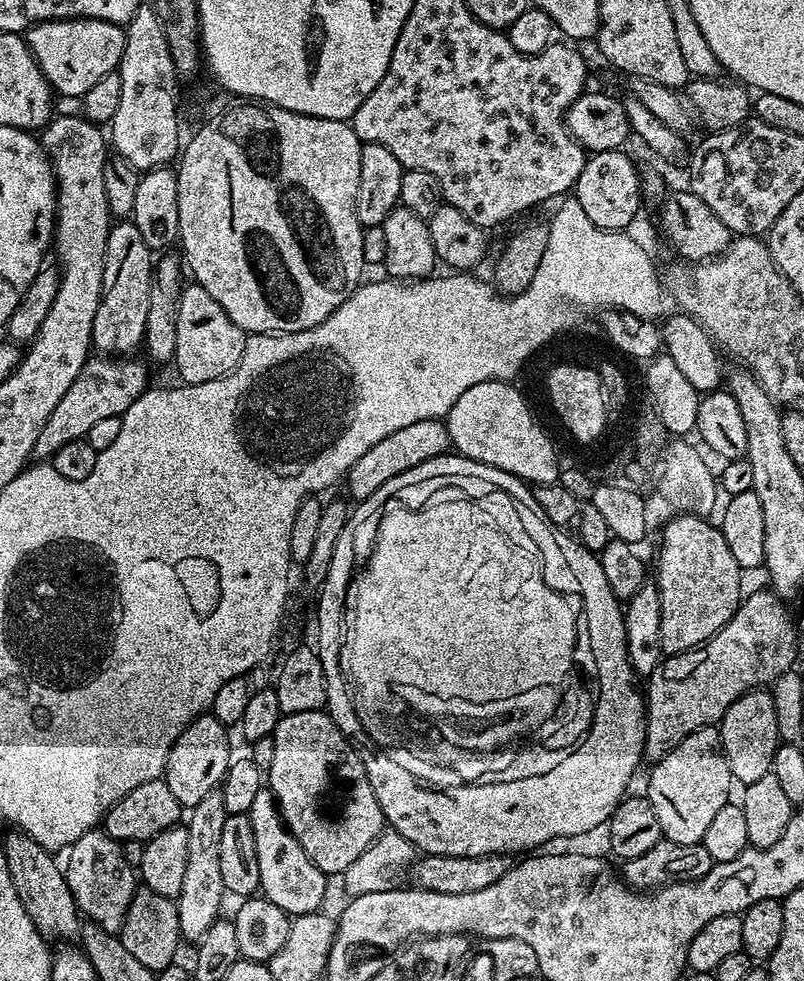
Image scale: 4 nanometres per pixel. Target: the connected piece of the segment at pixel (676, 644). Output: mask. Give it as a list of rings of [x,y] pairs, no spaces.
[[[680,514],[664,528],[660,536],[660,553],[656,556],[656,577],[654,583],[660,591],[660,651],[688,652],[691,648],[699,649],[707,645],[718,630],[722,630],[730,622],[730,618],[738,610],[742,599],[740,592],[740,575],[742,569],[734,554],[730,554],[730,546],[726,546],[726,538],[719,527],[716,528],[703,516]]]

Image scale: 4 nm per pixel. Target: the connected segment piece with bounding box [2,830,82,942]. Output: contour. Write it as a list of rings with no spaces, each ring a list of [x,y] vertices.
[[[8,830],[4,836],[2,851],[6,854],[6,866],[10,870],[10,882],[22,902],[26,906],[26,914],[34,922],[34,926],[45,940],[55,942],[72,942],[79,937],[81,917],[74,898],[70,894],[70,886],[64,877],[63,867],[56,864],[57,857],[47,852],[34,838],[19,830]]]

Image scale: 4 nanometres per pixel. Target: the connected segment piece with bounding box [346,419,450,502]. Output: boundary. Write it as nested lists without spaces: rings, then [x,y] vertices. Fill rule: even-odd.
[[[443,419],[413,422],[403,430],[394,430],[394,434],[370,446],[370,450],[366,450],[366,454],[362,454],[362,458],[358,458],[354,466],[350,466],[346,477],[349,492],[347,495],[356,502],[369,498],[370,494],[374,494],[374,490],[390,482],[390,478],[398,478],[398,474],[406,474],[406,470],[414,470],[414,466],[422,466],[422,462],[430,458],[445,455],[449,448],[450,433]]]

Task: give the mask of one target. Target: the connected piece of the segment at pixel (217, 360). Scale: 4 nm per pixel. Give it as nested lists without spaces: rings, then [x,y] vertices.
[[[189,283],[183,289],[176,319],[177,348],[175,366],[180,367],[180,380],[186,384],[210,382],[230,374],[238,366],[244,353],[246,333],[232,321],[230,314],[210,298],[201,284]]]

